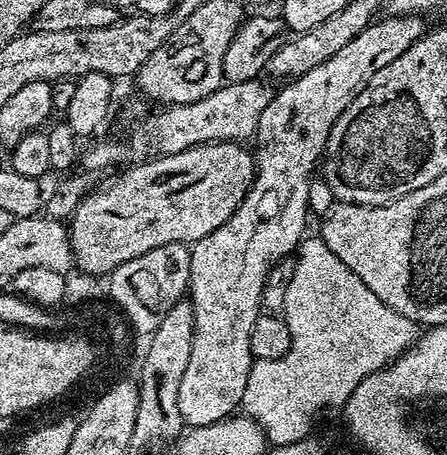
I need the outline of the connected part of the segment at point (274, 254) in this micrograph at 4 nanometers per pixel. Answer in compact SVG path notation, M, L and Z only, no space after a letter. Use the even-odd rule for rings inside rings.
M384 16L373 20L361 33L354 35L354 39L350 39L350 43L342 47L342 51L330 55L326 63L310 67L310 71L302 76L291 78L285 84L288 85L285 89L277 88L273 92L270 103L266 103L266 111L262 111L262 119L258 119L254 138L256 178L252 181L246 199L236 208L236 213L226 219L222 227L218 227L218 231L210 231L210 235L191 246L187 292L194 311L194 347L190 349L186 375L182 375L182 384L178 387L178 411L182 411L185 426L206 427L210 423L227 421L241 408L246 379L254 360L250 337L255 321L262 314L260 305L262 306L264 289L273 269L284 261L283 257L291 258L299 250L301 241L305 240L309 232L310 185L321 164L324 150L328 147L330 131L338 115L342 115L342 111L350 107L350 103L365 89L370 79L374 79L374 75L382 71L382 67L390 67L390 63L394 63L398 55L410 51L413 43L426 32L423 16Z

